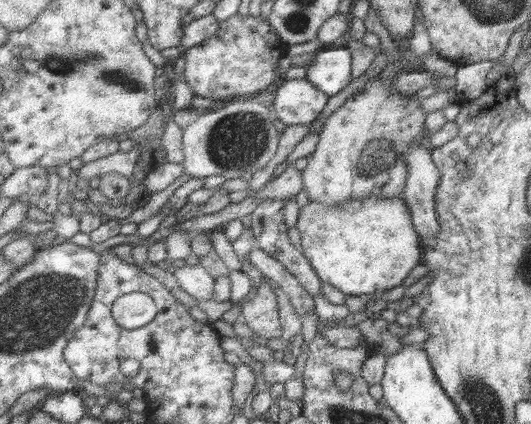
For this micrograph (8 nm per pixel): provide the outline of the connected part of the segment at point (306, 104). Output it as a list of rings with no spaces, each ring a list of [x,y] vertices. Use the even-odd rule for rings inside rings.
[[[285,80],[275,92],[274,114],[286,125],[308,125],[319,116],[330,96],[310,80]]]

